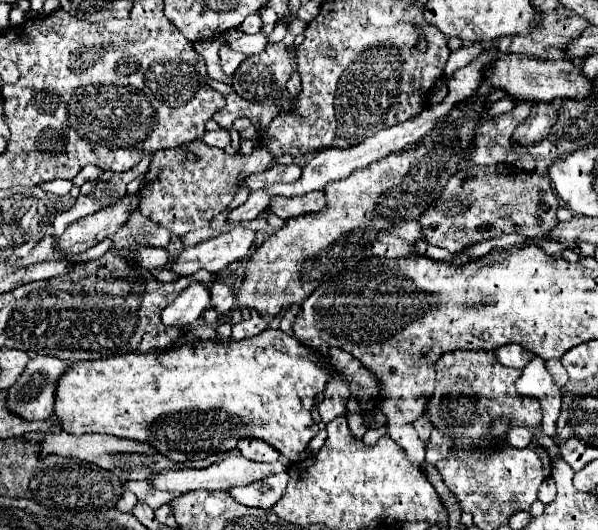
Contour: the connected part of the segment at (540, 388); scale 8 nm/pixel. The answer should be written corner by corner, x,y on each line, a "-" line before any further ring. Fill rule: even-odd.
534,357
528,363
528,367
522,371
522,377
516,381
516,389
522,395
538,397
544,411
542,429
546,435
552,437
556,433
556,419
560,415
562,393
554,383
552,375
546,371
544,361
540,357

